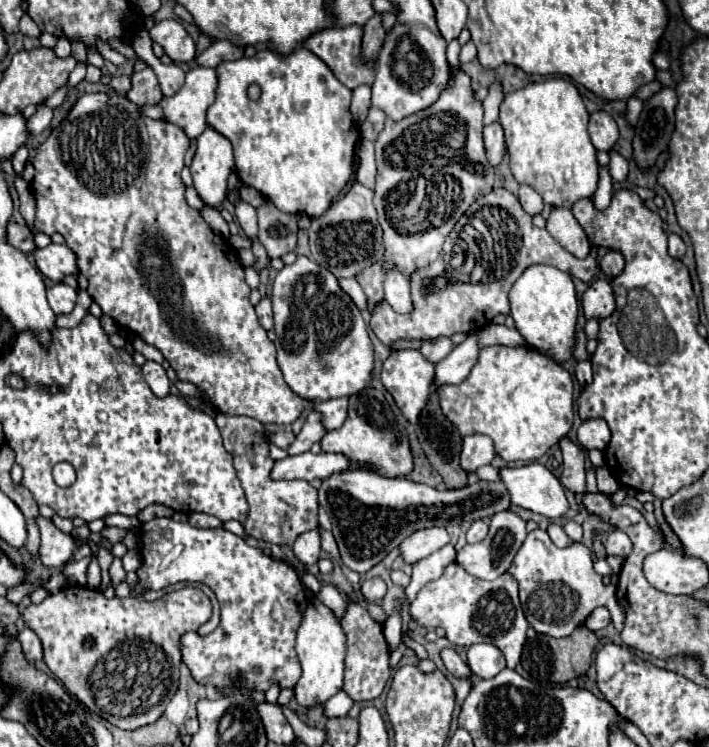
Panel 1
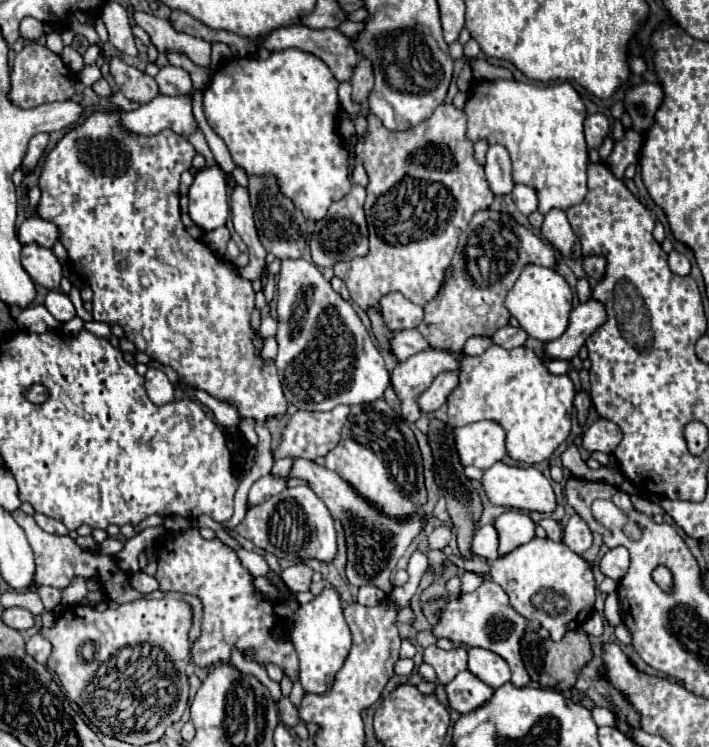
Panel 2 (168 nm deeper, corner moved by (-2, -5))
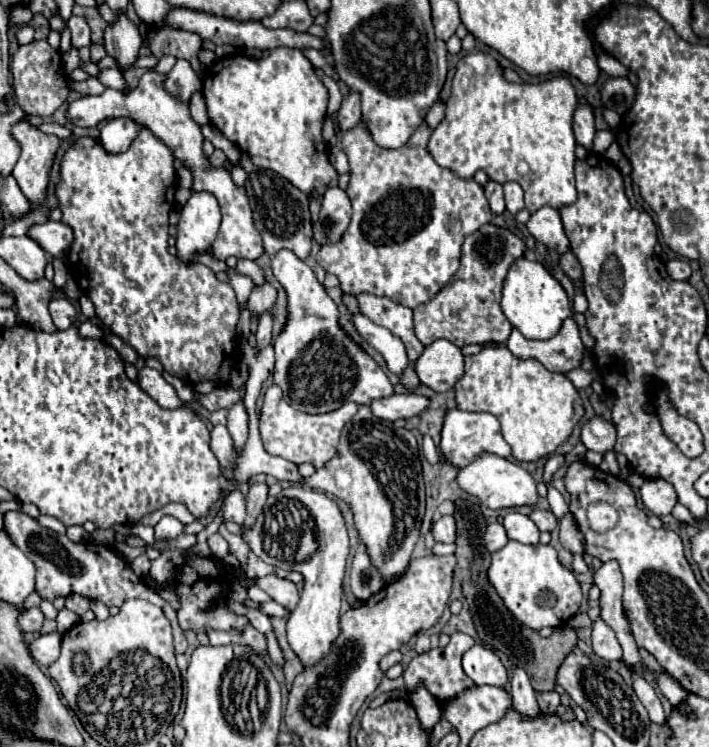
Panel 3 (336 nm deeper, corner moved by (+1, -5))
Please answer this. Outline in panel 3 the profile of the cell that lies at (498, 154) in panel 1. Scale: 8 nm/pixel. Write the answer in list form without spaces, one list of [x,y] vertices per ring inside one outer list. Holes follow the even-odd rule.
[[[488,180],[488,184],[484,186],[486,190],[486,198],[490,202],[490,208],[494,214],[502,214],[504,212],[504,192],[502,192],[502,184]]]

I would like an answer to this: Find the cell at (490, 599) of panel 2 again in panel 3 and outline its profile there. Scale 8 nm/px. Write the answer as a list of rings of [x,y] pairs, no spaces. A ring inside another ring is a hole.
[[[514,666],[512,680],[510,680],[510,694],[512,694],[514,706],[516,706],[516,710],[520,710],[520,714],[532,716],[532,714],[540,712],[536,696],[534,696],[534,688],[530,684],[530,678],[522,668]]]

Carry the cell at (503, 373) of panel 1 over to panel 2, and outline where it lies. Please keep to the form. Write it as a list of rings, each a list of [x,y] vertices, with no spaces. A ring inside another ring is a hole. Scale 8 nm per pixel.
[[[487,348],[481,356],[465,356],[459,366],[459,384],[449,394],[447,414],[451,426],[477,420],[495,420],[507,430],[507,452],[517,462],[547,460],[571,432],[575,386],[569,376],[555,376],[529,348]]]

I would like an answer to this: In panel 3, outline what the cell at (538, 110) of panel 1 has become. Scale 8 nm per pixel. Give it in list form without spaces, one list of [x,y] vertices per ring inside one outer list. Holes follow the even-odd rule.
[[[468,54],[458,62],[456,76],[452,80],[452,96],[446,104],[446,118],[432,132],[428,152],[444,168],[450,168],[460,178],[472,178],[476,170],[484,170],[488,178],[506,184],[518,182],[524,190],[524,202],[528,212],[536,212],[542,206],[568,206],[576,202],[574,164],[576,164],[576,140],[572,132],[572,116],[578,108],[578,98],[572,84],[564,78],[550,78],[538,84],[512,84],[502,76],[502,68],[490,54]]]

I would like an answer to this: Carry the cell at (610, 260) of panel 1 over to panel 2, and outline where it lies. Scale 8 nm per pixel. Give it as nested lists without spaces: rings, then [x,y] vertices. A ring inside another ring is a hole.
[[[587,256],[583,258],[583,270],[589,278],[593,280],[601,280],[605,274],[605,258],[601,256]]]

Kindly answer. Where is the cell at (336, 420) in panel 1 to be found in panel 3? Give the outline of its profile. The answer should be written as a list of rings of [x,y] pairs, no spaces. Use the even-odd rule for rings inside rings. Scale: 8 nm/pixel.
[[[270,386],[266,390],[264,406],[262,406],[262,414],[260,414],[260,434],[262,434],[264,448],[268,454],[286,458],[294,464],[312,462],[316,468],[320,468],[320,466],[324,466],[324,462],[328,462],[332,458],[332,454],[336,454],[340,430],[342,430],[344,422],[348,422],[348,418],[352,418],[352,414],[356,414],[356,410],[358,410],[358,404],[348,402],[334,412],[304,414],[304,412],[298,412],[292,406],[288,406],[288,402],[284,402],[282,390],[278,386]],[[282,414],[292,414],[292,420],[286,420],[286,416],[282,416]]]

